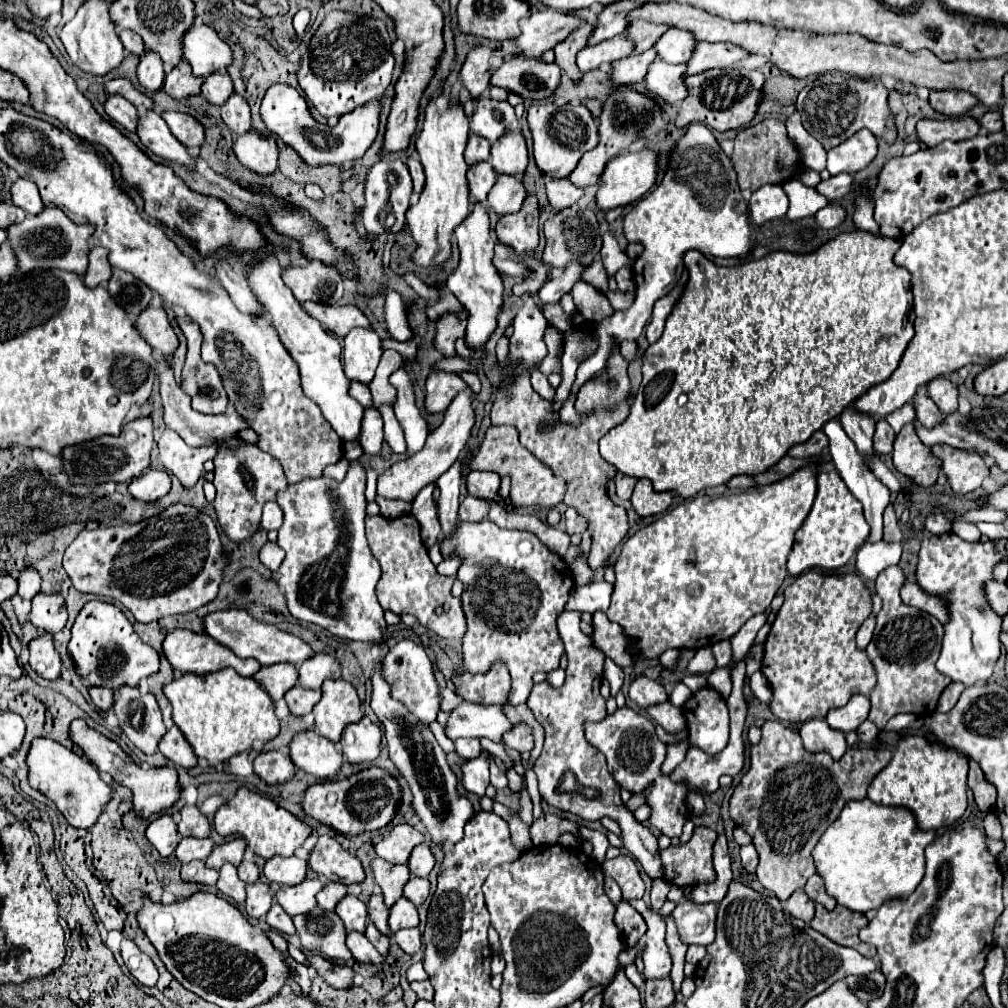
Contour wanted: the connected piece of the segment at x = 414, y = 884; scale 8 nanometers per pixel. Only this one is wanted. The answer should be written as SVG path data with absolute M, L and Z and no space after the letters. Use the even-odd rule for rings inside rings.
M413 877L413 879L409 879L409 883L405 885L405 897L407 897L409 901L413 901L413 903L419 907L419 905L427 899L429 889L431 889L429 879L419 879L419 877Z

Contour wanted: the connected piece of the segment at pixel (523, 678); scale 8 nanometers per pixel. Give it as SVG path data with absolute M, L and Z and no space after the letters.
M483 519L483 521L475 521L475 523L467 523L467 521L459 521L455 525L455 529L451 531L451 535L447 535L443 541L441 541L441 555L443 557L451 557L451 555L457 555L461 559L461 565L459 565L459 571L457 571L457 579L465 585L463 589L463 611L465 611L465 619L467 619L467 633L463 635L463 661L465 661L465 667L467 671L473 671L473 673L479 673L479 671L487 671L497 659L501 659L507 667L509 667L509 673L511 673L511 685L513 685L513 691L511 691L511 697L509 697L509 703L511 705L519 705L519 703L525 703L531 689L533 689L533 673L535 671L553 671L559 667L559 659L563 655L563 643L561 643L561 637L559 637L559 631L557 631L557 617L561 615L563 607L565 607L565 599L569 597L569 591L573 589L573 577L571 573L567 571L567 563L553 551L549 551L539 539L535 533L531 531L519 531L519 529L501 529L497 527L493 521L489 519Z

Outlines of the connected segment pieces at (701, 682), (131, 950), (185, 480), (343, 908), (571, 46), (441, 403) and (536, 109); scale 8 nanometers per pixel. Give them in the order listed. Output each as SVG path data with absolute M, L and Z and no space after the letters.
M685 675L685 677L683 677L683 683L685 683L691 691L699 691L701 687L705 687L707 677L705 677L705 675Z
M131 939L121 941L121 957L129 969L129 973L143 985L153 987L157 983L157 967L149 955L139 951L139 947Z
M165 429L157 443L159 459L169 473L173 473L185 487L193 487L203 475L203 463L217 453L215 445L189 447L173 429Z
M347 893L341 899L341 903L337 903L335 911L343 919L347 931L355 929L355 931L365 933L365 927L367 927L367 907L365 907L365 903L361 899L357 899L355 895Z
M585 23L579 27L579 31L573 31L573 35L569 35L569 39L565 39L565 43L559 43L553 49L555 51L555 63L563 71L567 71L567 75L573 83L579 83L583 77L583 73L579 71L579 67L575 63L575 57L581 51L581 47L587 47L587 41L589 41L593 29L595 29L595 25Z
M435 369L427 377L427 399L425 399L427 411L429 413L445 411L449 407L449 403L453 401L453 397L465 387L467 387L467 383L457 373L447 373L447 371Z
M535 103L527 111L527 121L529 121L531 133L533 133L535 161L537 161L539 169L543 173L547 173L549 177L555 177L555 179L567 177L577 167L577 163L583 157L583 153L589 151L589 149L593 149L599 143L599 133L597 133L595 119L593 119L591 111L585 105L581 105L581 103L567 103L567 105L561 105L561 107L555 105L555 103Z

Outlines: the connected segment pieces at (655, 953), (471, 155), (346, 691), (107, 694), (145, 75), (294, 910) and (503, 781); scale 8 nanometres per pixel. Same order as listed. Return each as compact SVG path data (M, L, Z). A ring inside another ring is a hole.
M629 901L643 915L647 923L647 933L643 935L643 963L645 963L645 979L663 977L671 973L671 955L665 943L665 919L661 919L655 911L647 909L643 901Z
M469 135L469 141L467 141L467 149L465 149L465 159L467 163L479 163L479 159L489 159L489 149L491 149L491 143L485 139L485 137L479 137L479 135Z
M327 679L321 689L323 697L313 707L315 727L323 737L337 743L349 723L361 721L361 703L355 687L343 679Z
M93 687L93 689L89 689L89 695L91 695L91 699L93 699L93 703L95 703L97 709L107 711L107 709L113 707L113 691Z
M147 51L143 57L141 57L141 63L139 63L139 69L137 69L137 77L139 77L139 83L147 89L147 91L157 91L159 87L163 87L163 77L165 77L165 71L163 71L163 61L157 53L153 51Z
M305 879L293 887L281 885L275 897L279 905L293 917L299 913L307 913L317 905L315 895L321 891L321 887L323 887L321 879Z
M488 756L487 760L490 765L490 783L495 789L505 789L507 787L507 775L503 769L499 769L495 764L492 756Z

